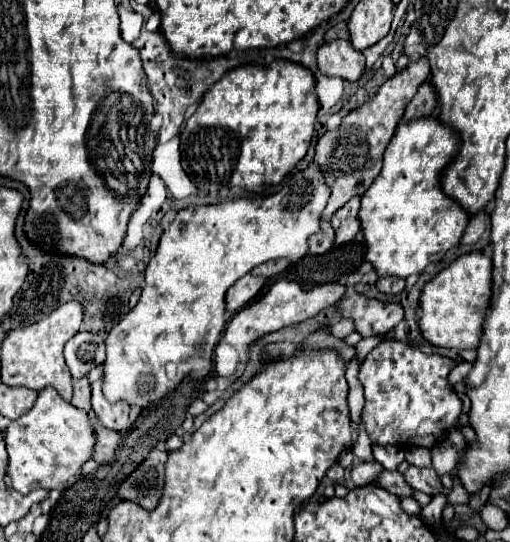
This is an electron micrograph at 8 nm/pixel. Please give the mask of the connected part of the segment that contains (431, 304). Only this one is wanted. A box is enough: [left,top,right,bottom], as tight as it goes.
[419,252,493,350]

